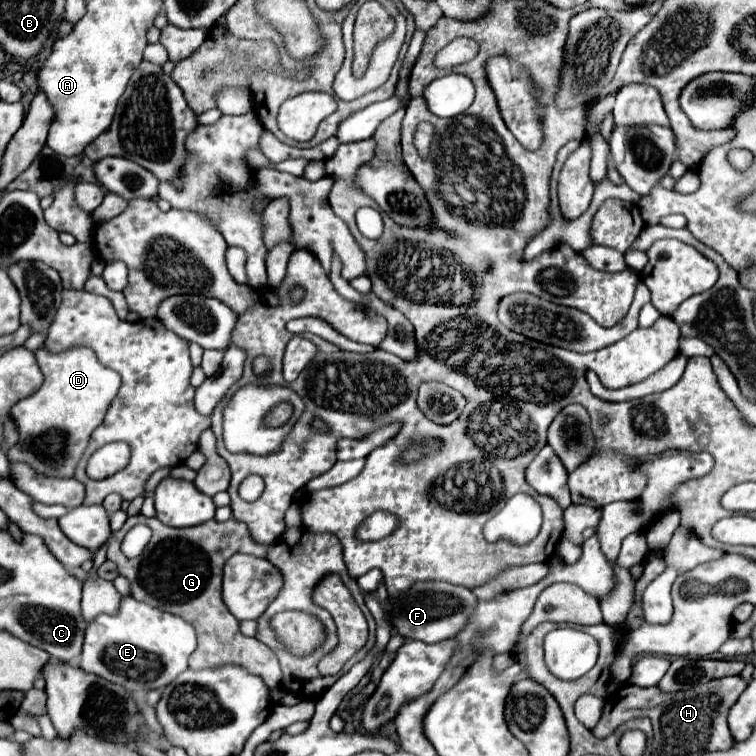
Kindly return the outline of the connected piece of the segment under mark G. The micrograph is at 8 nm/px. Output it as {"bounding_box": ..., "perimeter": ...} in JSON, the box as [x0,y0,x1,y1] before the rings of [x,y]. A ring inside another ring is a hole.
{"bounding_box":[108,515,282,689],"perimeter":[[[134,515],[128,517],[124,527],[112,533],[108,541],[108,559],[114,561],[118,565],[118,573],[128,579],[132,597],[166,613],[178,615],[196,629],[198,647],[190,657],[192,669],[236,663],[246,667],[250,673],[260,675],[270,689],[276,689],[282,677],[276,653],[272,653],[272,649],[268,649],[268,645],[260,643],[258,639],[244,637],[238,629],[238,619],[222,601],[222,567],[224,561],[236,553],[266,557],[266,545],[254,543],[250,539],[248,527],[236,519],[228,519],[224,523],[212,519],[196,527],[174,529],[160,523],[156,517],[148,519],[144,515]],[[134,523],[146,523],[152,529],[152,539],[140,557],[128,559],[120,551],[120,543]]]}

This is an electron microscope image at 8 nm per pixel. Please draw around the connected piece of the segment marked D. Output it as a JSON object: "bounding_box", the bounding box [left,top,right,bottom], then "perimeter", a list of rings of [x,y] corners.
{"bounding_box":[8,347,120,477],"perimeter":[[[76,347],[56,355],[38,349],[36,359],[44,373],[44,383],[36,393],[12,407],[20,441],[8,449],[8,459],[24,461],[44,475],[72,477],[90,433],[104,421],[108,405],[120,389],[120,375],[100,365],[94,351],[88,347]]]}

